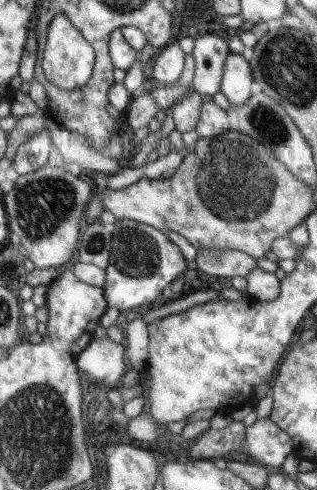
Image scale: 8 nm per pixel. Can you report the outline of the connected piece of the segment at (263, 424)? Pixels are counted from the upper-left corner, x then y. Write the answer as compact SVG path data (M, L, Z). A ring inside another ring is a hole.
M269 417L257 419L245 428L248 453L270 471L281 471L286 457L293 453L292 438Z

